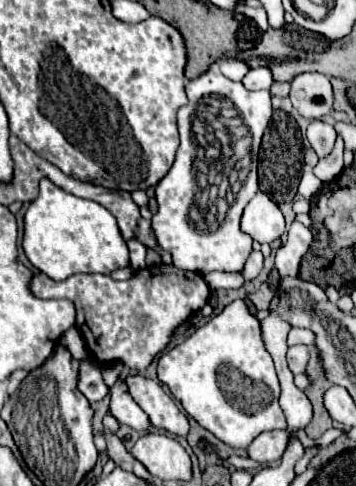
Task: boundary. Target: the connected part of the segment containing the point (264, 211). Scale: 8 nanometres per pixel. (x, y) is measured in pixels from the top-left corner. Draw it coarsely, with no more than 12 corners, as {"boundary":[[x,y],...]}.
{"boundary":[[266,192],[246,204],[240,226],[260,244],[284,234],[284,216]]}

